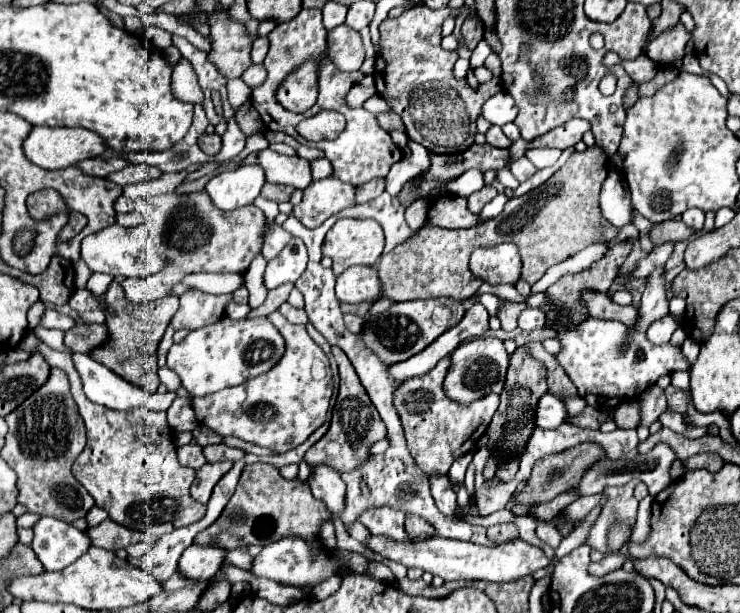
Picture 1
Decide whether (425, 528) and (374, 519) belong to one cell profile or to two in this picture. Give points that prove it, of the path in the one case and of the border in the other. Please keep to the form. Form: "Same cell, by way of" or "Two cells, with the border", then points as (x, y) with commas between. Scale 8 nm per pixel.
Two cells, with the border (406, 515), (405, 528), (408, 532), (408, 535), (412, 537), (423, 538)

